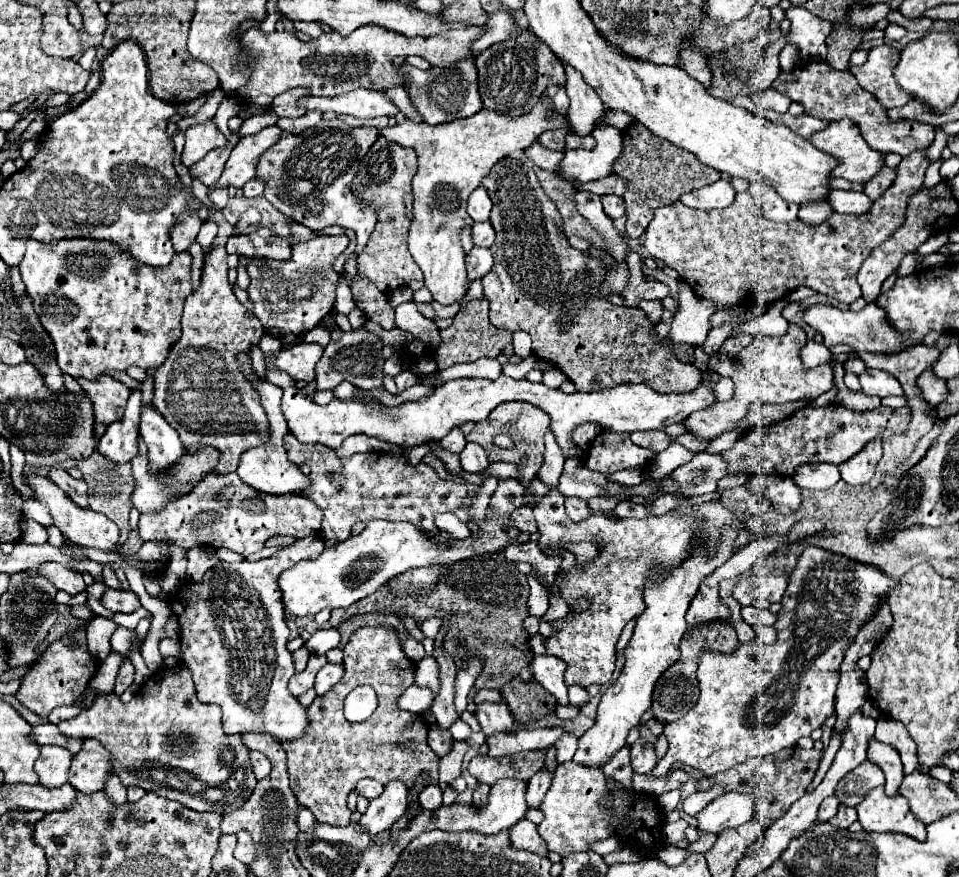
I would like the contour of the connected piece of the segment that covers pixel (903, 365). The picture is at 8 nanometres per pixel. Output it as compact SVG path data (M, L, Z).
M913 345L897 355L889 355L889 359L885 359L885 355L861 355L861 353L859 357L865 361L867 367L885 369L891 375L895 375L903 391L907 395L915 395L919 393L919 387L915 383L917 375L921 375L927 367L937 362L939 351L929 351L929 347L925 345Z

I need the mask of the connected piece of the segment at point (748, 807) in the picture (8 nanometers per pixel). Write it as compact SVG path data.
M729 791L697 813L697 827L719 835L723 829L733 829L747 823L753 817L753 811L755 797L751 793L741 795L739 791Z

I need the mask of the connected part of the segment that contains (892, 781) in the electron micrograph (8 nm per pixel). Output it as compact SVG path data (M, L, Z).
M873 741L873 747L869 747L867 759L877 761L877 765L885 773L885 791L887 791L887 795L897 797L899 795L899 787L901 787L903 777L905 777L903 765L901 765L901 759L899 759L899 753L891 745Z

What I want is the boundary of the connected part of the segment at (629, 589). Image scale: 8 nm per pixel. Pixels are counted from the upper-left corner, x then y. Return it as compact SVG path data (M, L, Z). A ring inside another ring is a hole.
M557 489L549 491L535 507L533 515L539 527L539 541L537 545L541 551L547 547L555 547L561 553L567 553L563 543L581 543L591 541L597 547L597 555L587 561L585 565L575 563L569 573L563 573L559 567L555 575L555 583L563 601L569 605L569 613L559 621L549 621L551 627L557 629L547 643L545 653L557 655L567 663L565 683L567 685L583 685L589 687L591 683L603 685L609 683L615 671L615 643L627 625L627 621L641 615L645 609L643 603L643 583L645 577L651 573L655 565L675 567L679 565L687 553L693 549L695 537L705 537L709 545L715 545L719 537L719 529L725 523L733 523L733 527L741 525L725 511L725 507L717 503L701 503L693 507L679 507L677 515L663 515L663 517L645 517L645 519L605 519L599 515L591 515L587 521L575 523L567 517L563 507L563 497ZM701 517L707 521L707 529L697 529L691 519ZM587 599L589 609L577 611L575 601Z

